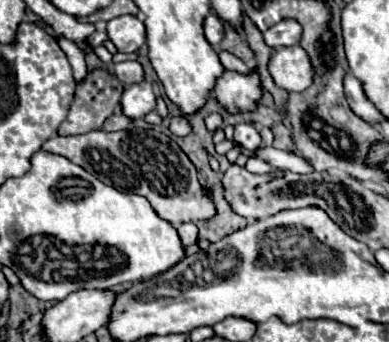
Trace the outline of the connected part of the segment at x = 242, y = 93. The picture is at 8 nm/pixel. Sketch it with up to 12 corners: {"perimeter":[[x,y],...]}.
{"perimeter":[[225,71],[211,97],[229,113],[253,113],[259,71]]}

